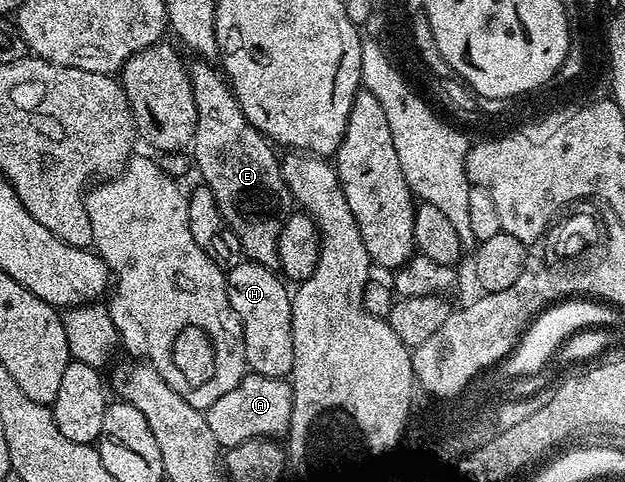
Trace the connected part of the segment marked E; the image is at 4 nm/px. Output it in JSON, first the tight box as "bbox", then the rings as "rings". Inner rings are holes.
{"bbox":[188,59,292,270],"rings":[[[194,59],[194,62],[189,62],[188,65],[192,99],[196,101],[196,131],[192,142],[192,161],[196,166],[196,173],[198,169],[199,175],[202,176],[201,184],[212,191],[224,223],[240,239],[243,254],[258,265],[277,270],[278,236],[286,218],[292,212],[290,188],[282,178],[282,163],[279,154],[274,154],[275,146],[262,136],[260,130],[252,127],[252,123],[248,123],[225,76],[215,66],[214,70],[210,65],[213,64],[206,59]]]}

